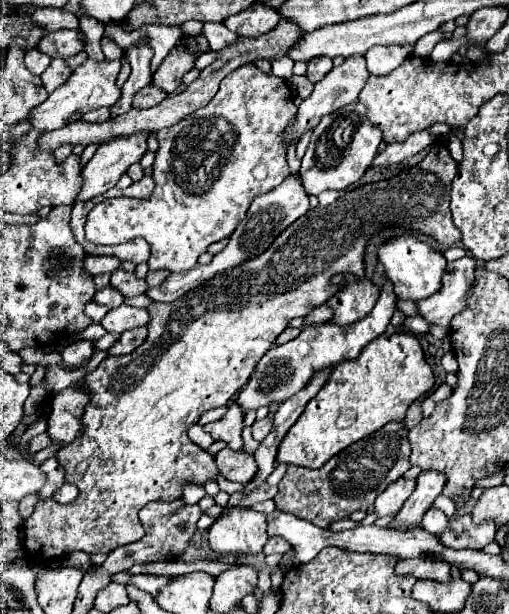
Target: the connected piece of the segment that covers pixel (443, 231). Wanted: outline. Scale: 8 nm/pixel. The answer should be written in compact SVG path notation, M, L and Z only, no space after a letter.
M437 142L421 164L409 172L399 172L389 180L369 182L343 192L331 206L311 208L285 228L269 250L255 260L247 260L239 268L215 276L175 302L151 304L147 308L151 320L147 324L149 334L145 342L131 354L103 360L93 372L79 380L81 386L93 392L93 400L81 416L81 436L57 452L57 460L65 468L65 482L75 484L79 496L69 504L37 502L35 512L25 522L23 546L33 556L29 560L33 562L35 556L55 560L67 556L71 550L109 554L113 548L137 542L145 536L145 528L139 520L139 510L145 504L153 500L177 500L183 496L183 488L189 482L205 486L209 480L217 480L219 472L213 456L191 442L187 430L199 422L205 412L225 406L243 388L261 356L273 346L291 318L307 316L341 290L343 284L333 284L333 276L351 274L355 280L365 278L365 250L373 234L379 234L383 228L403 228L431 236L441 246L459 244L461 232L457 232L449 212L449 184L455 174L457 162L451 158L445 142Z

